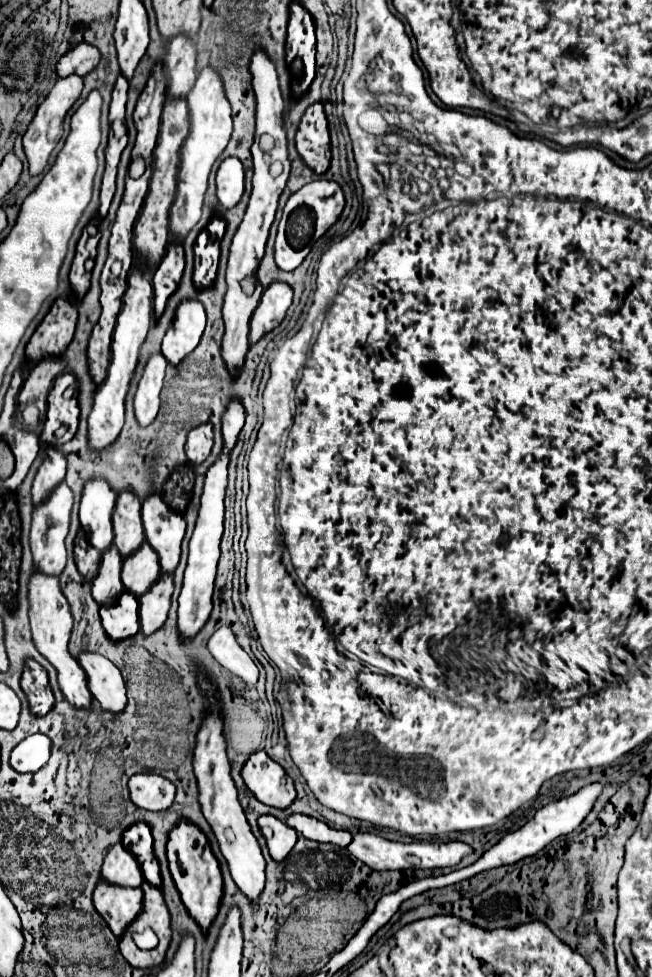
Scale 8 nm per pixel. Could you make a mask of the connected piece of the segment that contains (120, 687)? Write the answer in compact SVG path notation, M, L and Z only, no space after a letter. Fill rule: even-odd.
M79 652L77 662L87 676L91 696L101 704L101 708L113 714L121 712L127 704L127 696L119 668L97 652Z

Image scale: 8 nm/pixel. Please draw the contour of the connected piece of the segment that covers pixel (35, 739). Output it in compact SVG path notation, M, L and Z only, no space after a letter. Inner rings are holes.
M31 734L21 740L9 756L9 764L17 772L37 772L51 754L51 740L45 734Z

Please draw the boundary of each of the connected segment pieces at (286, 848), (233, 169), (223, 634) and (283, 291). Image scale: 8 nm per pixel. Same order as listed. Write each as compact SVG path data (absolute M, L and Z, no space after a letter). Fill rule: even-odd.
M261 816L259 830L267 840L267 848L269 848L271 858L277 862L281 862L297 842L297 832L275 816Z
M225 158L217 170L217 198L223 208L233 208L243 196L243 164L239 158Z
M229 626L219 628L207 642L209 652L213 654L213 658L227 668L231 674L243 678L247 684L257 684L259 678L259 670L255 666L255 662L251 660L251 656L237 644L235 634L231 632Z
M273 282L265 288L261 302L251 316L251 342L261 340L267 332L279 326L279 322L285 318L287 308L291 306L291 300L293 290L287 282Z

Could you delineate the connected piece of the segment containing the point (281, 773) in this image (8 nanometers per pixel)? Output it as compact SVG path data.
M265 750L253 752L243 764L241 776L245 786L255 794L255 798L273 808L289 808L295 800L293 780L285 770L273 762Z

